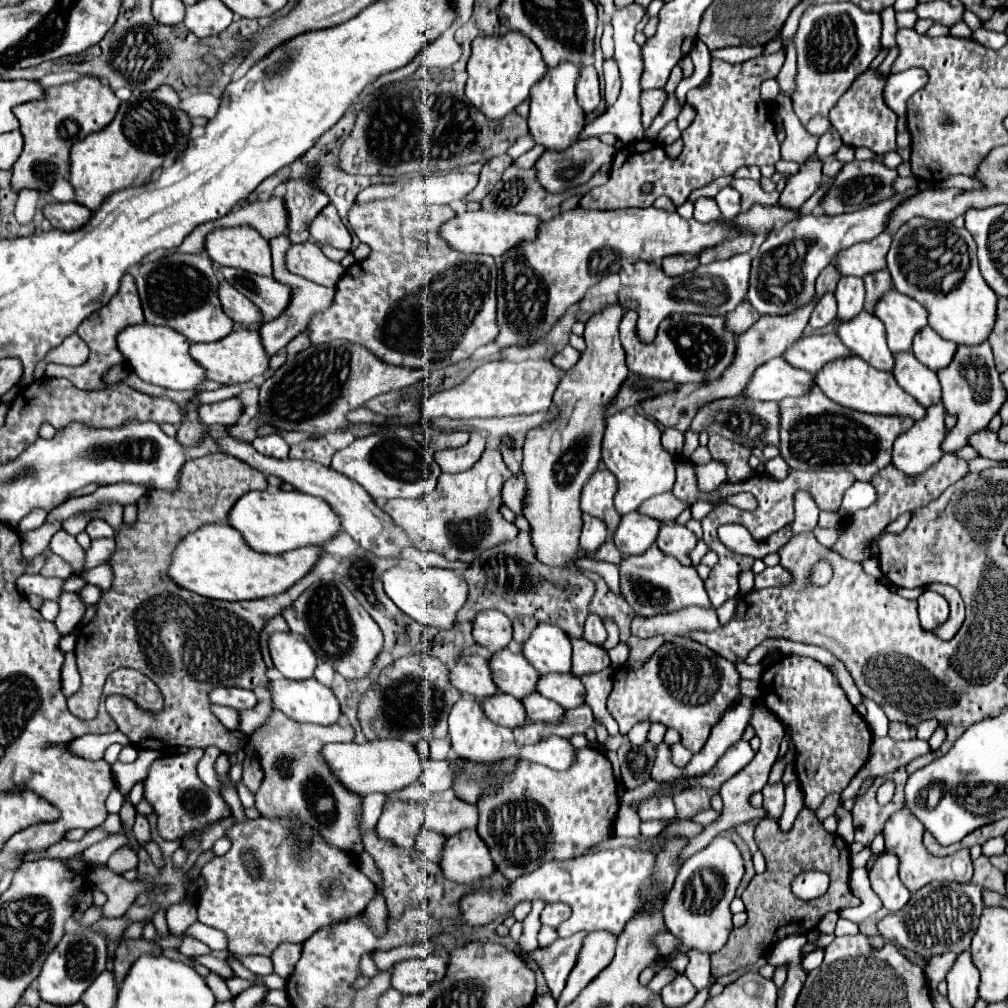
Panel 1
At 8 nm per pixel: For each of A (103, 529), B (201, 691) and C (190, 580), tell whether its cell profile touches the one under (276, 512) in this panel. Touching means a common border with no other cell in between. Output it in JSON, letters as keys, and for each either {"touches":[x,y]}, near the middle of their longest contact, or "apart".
{"A":"apart","B":{"touches":[239,498]},"C":{"touches":[263,552]}}

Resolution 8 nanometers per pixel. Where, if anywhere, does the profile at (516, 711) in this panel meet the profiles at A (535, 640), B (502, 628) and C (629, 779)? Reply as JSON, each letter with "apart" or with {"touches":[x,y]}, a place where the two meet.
{"A":"apart","B":"apart","C":"apart"}

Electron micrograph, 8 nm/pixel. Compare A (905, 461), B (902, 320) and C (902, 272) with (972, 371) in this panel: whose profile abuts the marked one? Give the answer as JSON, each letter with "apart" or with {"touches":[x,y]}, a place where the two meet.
{"A":{"touches":[943,441]},"B":"apart","C":{"touches":[971,344]}}

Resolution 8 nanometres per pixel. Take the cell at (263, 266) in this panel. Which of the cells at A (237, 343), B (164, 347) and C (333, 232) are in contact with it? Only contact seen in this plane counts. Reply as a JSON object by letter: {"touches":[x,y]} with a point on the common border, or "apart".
{"A":"apart","B":"apart","C":"apart"}

